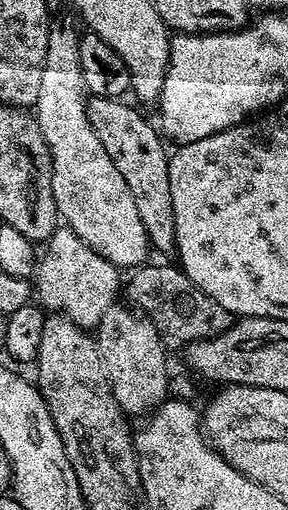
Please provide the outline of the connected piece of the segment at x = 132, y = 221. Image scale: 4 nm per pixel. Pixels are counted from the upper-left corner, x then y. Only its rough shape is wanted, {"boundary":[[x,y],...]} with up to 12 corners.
{"boundary":[[50,25],[35,117],[60,221],[119,268],[151,254],[89,123],[79,30]]}

